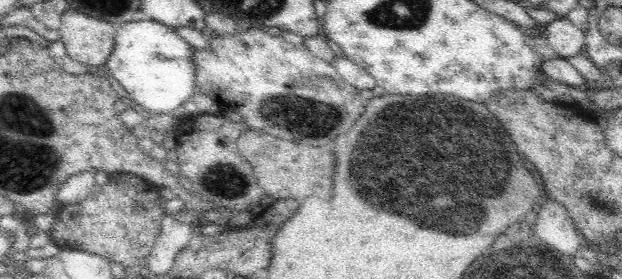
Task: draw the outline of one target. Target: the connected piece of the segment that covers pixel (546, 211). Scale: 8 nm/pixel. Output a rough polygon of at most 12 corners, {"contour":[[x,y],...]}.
{"contour":[[542,200],[532,229],[572,258],[583,244],[564,206]]}

